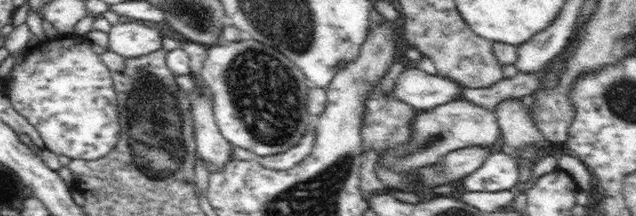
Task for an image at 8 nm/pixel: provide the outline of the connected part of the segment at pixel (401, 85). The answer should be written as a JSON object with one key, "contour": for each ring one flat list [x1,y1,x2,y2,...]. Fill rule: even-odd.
{"contour":[[414,68,404,70,399,75,393,94,418,110,428,110,457,99,466,88,451,78]]}

